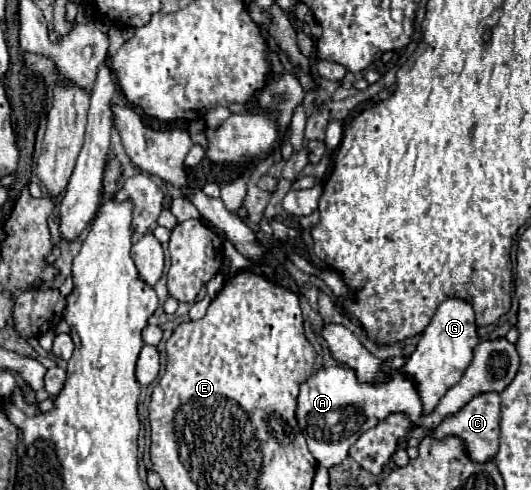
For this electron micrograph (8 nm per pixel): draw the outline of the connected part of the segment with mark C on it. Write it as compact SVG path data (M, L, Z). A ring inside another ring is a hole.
M483 392L473 396L459 412L447 416L439 426L435 426L429 436L431 438L445 438L445 436L457 436L465 442L465 452L475 462L489 462L495 458L499 450L499 392Z

